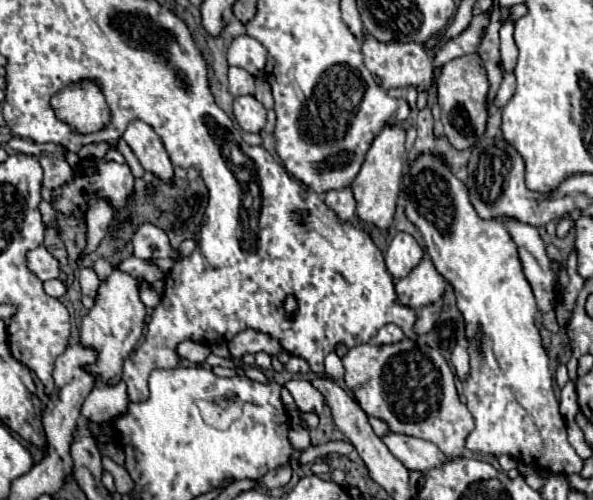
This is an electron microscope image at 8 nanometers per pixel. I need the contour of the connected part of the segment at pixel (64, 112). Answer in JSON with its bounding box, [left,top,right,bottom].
[52,82,110,132]

